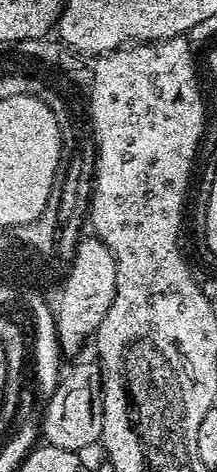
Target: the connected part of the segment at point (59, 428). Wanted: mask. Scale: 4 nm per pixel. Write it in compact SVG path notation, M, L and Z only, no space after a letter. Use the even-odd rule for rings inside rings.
M96 362L81 363L64 372L55 393L48 396L45 416L39 419L39 431L50 447L77 452L83 445L98 442L103 433L103 371Z

